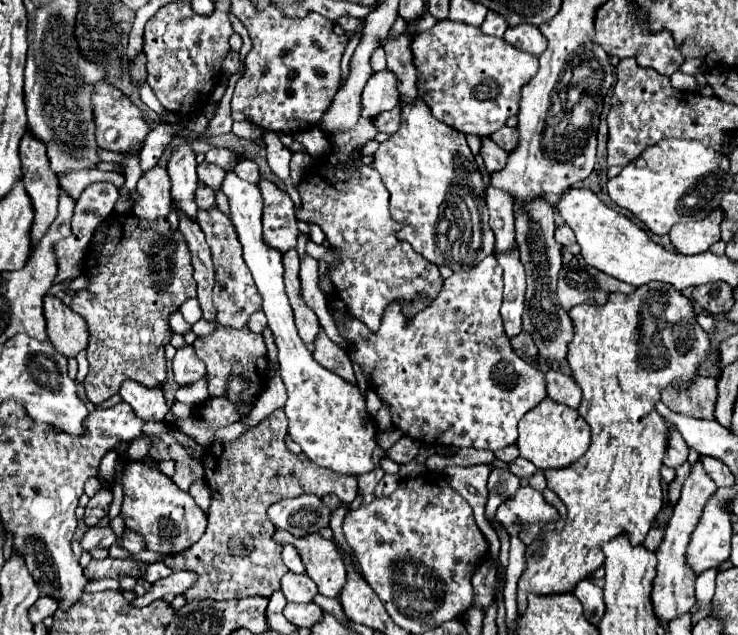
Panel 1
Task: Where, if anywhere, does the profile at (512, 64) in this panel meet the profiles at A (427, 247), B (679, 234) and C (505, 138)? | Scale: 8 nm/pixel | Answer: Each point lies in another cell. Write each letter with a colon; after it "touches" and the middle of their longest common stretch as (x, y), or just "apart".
A: touches (437, 118)
B: apart
C: touches (496, 129)

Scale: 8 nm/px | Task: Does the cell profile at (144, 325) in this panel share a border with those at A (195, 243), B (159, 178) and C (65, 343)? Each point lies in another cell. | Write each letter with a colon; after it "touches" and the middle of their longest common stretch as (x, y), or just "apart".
A: touches (190, 261)
B: touches (146, 222)
C: touches (85, 323)

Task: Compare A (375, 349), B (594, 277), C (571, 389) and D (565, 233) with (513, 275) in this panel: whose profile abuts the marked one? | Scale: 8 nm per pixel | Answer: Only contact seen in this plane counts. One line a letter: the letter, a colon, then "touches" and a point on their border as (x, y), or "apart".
A: touches (502, 296)
B: apart
C: apart
D: apart

